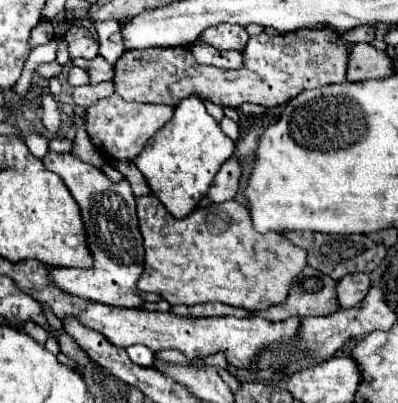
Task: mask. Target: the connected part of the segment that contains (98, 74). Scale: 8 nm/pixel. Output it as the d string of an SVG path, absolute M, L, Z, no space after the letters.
M101 55L95 57L93 61L87 59L73 59L73 65L79 65L81 69L89 71L89 83L97 85L101 81L111 81L113 79L113 65L109 65Z

